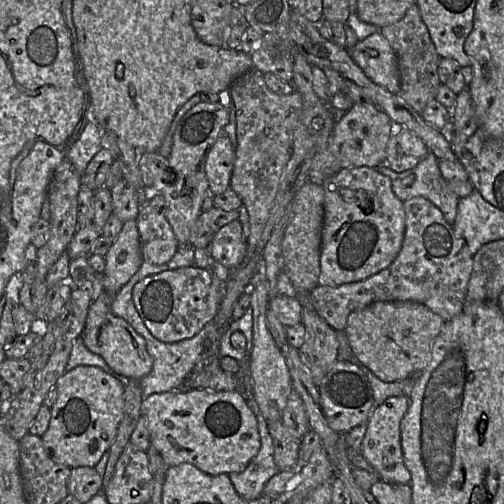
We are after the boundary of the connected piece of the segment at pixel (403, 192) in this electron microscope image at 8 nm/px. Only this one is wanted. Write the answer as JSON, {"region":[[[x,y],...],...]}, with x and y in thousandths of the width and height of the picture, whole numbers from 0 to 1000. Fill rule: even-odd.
{"region":[[[851,300],[849,308],[821,333],[810,339],[788,343],[780,339],[766,323],[746,331],[748,339],[778,357],[778,377],[796,399],[806,399],[821,391],[841,391],[855,399],[879,425],[883,437],[895,448],[901,444],[911,393],[887,371],[887,359],[875,349],[867,312]],[[821,349],[819,365],[810,369],[798,367],[798,357],[806,351]]]}

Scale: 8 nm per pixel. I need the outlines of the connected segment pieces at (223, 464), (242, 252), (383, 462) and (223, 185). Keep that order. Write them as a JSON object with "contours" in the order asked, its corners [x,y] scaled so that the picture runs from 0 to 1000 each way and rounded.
{"contours":[[[[343,774],[304,782],[284,792],[280,825],[292,831],[300,883],[337,927],[373,919],[415,942],[480,937],[516,893],[510,829],[472,776]]],[[[472,437],[440,450],[411,494],[427,520],[452,536],[466,534],[482,520],[490,502],[490,474]]],[[[808,786],[768,790],[744,808],[728,837],[728,851],[716,881],[716,901],[742,929],[752,952],[776,960],[813,960],[815,942],[802,919],[796,885],[794,839],[813,802]]],[[[442,256],[407,321],[407,343],[421,387],[440,385],[456,373],[466,313],[466,296]]]]}

